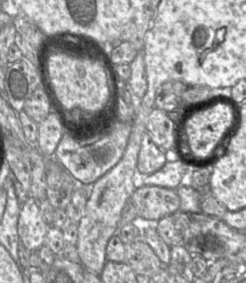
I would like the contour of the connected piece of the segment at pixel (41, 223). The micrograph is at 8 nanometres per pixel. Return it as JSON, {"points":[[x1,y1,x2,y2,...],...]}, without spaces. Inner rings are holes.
{"points":[[26,201,20,208,18,235,23,246,36,250,44,246,48,224,36,201]]}

